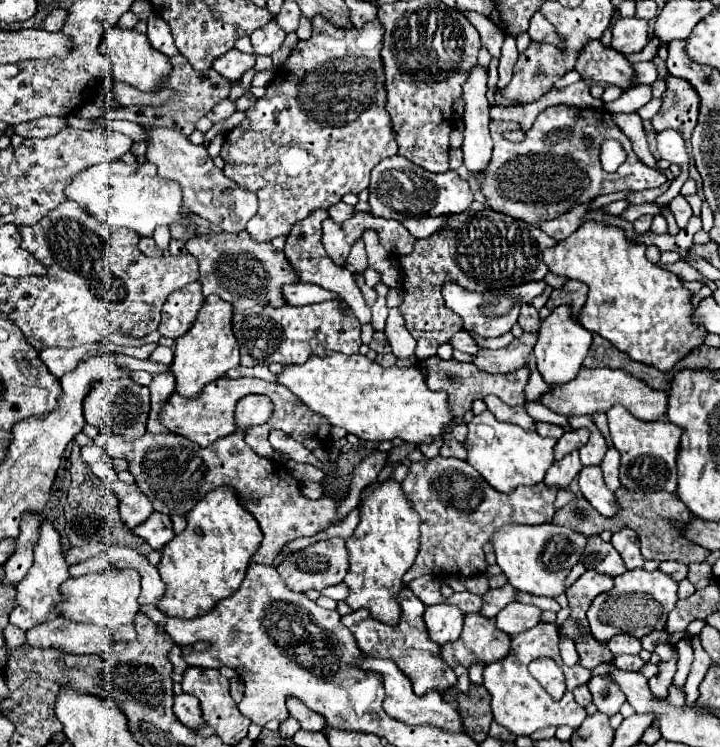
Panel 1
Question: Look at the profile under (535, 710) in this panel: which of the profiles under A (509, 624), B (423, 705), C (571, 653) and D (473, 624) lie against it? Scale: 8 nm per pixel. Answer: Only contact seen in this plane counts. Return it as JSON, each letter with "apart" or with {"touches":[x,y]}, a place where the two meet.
{"A":{"touches":[526,630]},"B":"apart","C":{"touches":[560,655]},"D":{"touches":[504,656]}}

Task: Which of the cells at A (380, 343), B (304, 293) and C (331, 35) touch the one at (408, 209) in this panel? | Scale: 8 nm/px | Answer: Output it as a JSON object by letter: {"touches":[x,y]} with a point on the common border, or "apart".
{"A":"apart","B":"apart","C":{"touches":[378,164]}}

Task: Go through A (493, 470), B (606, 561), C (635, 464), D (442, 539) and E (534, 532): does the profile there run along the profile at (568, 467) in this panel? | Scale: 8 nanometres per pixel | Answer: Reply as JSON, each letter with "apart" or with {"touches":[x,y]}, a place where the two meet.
{"A":{"touches":[547,471]},"B":"apart","C":"apart","D":{"touches":[550,486]},"E":"apart"}

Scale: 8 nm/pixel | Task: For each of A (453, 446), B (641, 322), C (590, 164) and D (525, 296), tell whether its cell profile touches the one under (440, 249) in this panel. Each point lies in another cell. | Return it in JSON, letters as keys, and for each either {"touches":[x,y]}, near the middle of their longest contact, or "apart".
{"A":"apart","B":{"touches":[542,255]},"C":{"touches":[513,217]},"D":{"touches":[476,292]}}

